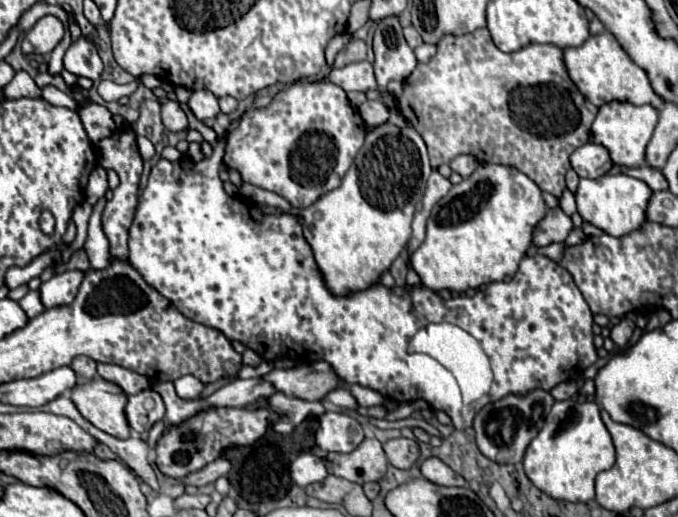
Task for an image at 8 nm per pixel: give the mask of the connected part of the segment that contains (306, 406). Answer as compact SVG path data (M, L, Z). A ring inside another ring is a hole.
M276 392L274 396L268 398L270 408L282 418L280 422L274 422L272 428L280 434L290 434L294 430L296 424L300 424L304 418L308 416L322 416L324 414L324 406L322 402L308 402L302 398L290 398L282 392ZM288 418L288 420L284 420Z

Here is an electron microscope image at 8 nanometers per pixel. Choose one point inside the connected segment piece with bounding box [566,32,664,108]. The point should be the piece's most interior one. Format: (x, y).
(602, 70)

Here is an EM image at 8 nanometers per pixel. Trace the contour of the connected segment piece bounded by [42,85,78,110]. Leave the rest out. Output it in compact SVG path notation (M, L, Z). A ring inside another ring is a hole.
M48 85L42 89L42 97L54 106L67 107L72 110L78 109L78 101L53 85Z

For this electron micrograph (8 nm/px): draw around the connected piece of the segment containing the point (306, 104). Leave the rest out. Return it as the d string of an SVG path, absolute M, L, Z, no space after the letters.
M314 82L314 84L294 84L286 92L278 92L278 96L264 108L258 108L258 116L262 124L254 122L252 112L244 112L236 130L228 134L224 146L222 166L238 170L244 182L256 184L264 190L272 190L286 198L294 208L302 210L314 204L322 194L338 188L346 170L352 166L358 150L366 138L366 124L358 110L348 102L346 92L332 82Z

